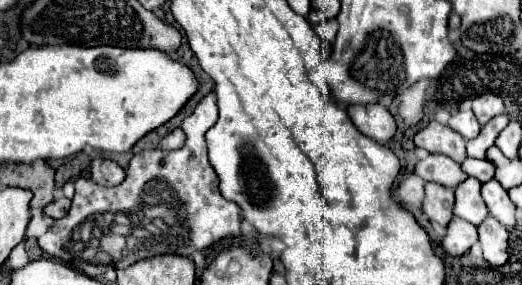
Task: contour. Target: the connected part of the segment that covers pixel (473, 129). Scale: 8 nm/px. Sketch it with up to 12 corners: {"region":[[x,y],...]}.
{"region":[[470,108],[458,110],[448,126],[472,140],[480,124]]}

